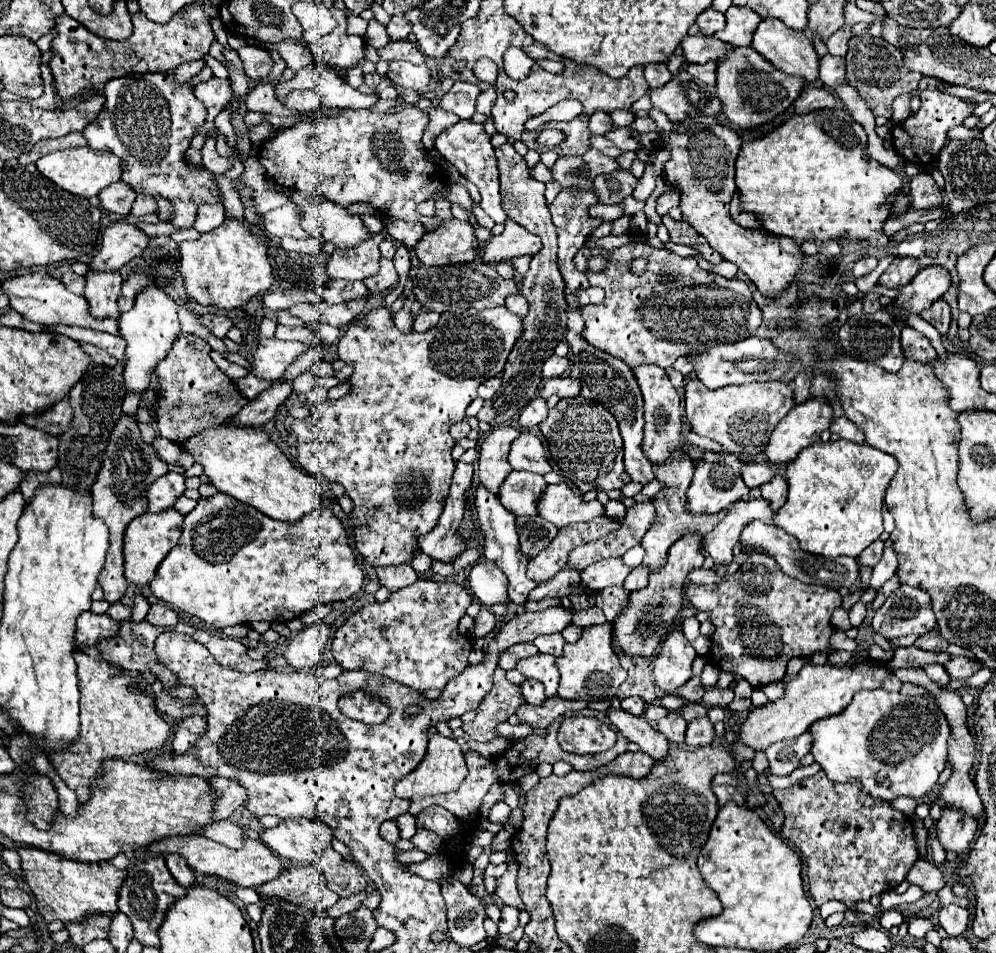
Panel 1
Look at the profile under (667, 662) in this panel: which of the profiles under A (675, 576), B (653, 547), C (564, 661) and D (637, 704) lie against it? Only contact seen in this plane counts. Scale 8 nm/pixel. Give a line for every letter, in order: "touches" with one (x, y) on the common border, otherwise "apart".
A: touches (661, 641)
B: apart
C: apart
D: apart

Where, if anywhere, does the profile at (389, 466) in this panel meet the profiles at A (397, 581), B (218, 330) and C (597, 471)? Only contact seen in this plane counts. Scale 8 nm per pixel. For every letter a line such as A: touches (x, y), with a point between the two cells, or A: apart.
A: touches (392, 565)
B: apart
C: apart

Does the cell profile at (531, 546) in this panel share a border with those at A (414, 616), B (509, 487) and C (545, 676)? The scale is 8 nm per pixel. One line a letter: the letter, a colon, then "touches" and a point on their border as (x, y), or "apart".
A: apart
B: touches (526, 515)
C: apart

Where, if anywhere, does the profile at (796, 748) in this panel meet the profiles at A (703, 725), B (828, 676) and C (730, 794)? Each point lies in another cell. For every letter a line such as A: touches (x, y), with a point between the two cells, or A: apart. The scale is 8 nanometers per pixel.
A: apart
B: touches (784, 739)
C: apart

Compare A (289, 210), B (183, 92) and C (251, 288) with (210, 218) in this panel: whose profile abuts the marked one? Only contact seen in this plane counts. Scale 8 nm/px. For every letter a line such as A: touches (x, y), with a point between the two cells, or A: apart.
A: apart
B: touches (199, 207)
C: touches (214, 229)

